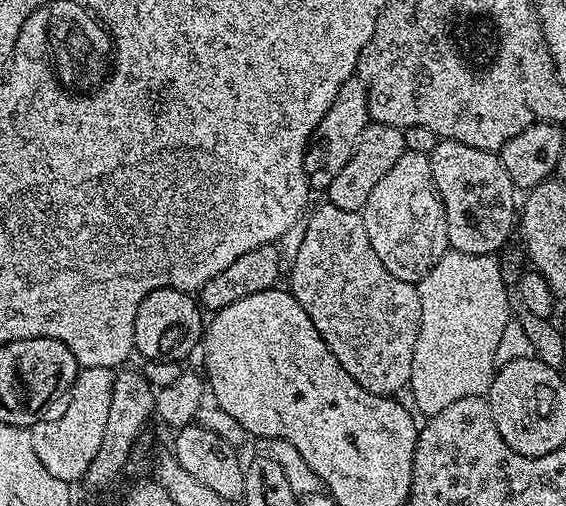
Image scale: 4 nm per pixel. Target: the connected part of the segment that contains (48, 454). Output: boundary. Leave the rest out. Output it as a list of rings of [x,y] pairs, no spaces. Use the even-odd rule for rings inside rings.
[[[82,367],[75,377],[75,385],[62,403],[63,411],[56,418],[44,417],[30,427],[33,452],[37,452],[37,460],[41,460],[41,464],[45,464],[45,469],[57,476],[57,480],[65,480],[68,484],[75,484],[75,481],[78,483],[85,476],[89,464],[93,464],[93,456],[97,456],[97,450],[101,448],[101,436],[105,436],[107,412],[103,408],[87,410],[87,386],[109,388],[114,379],[112,368]]]

